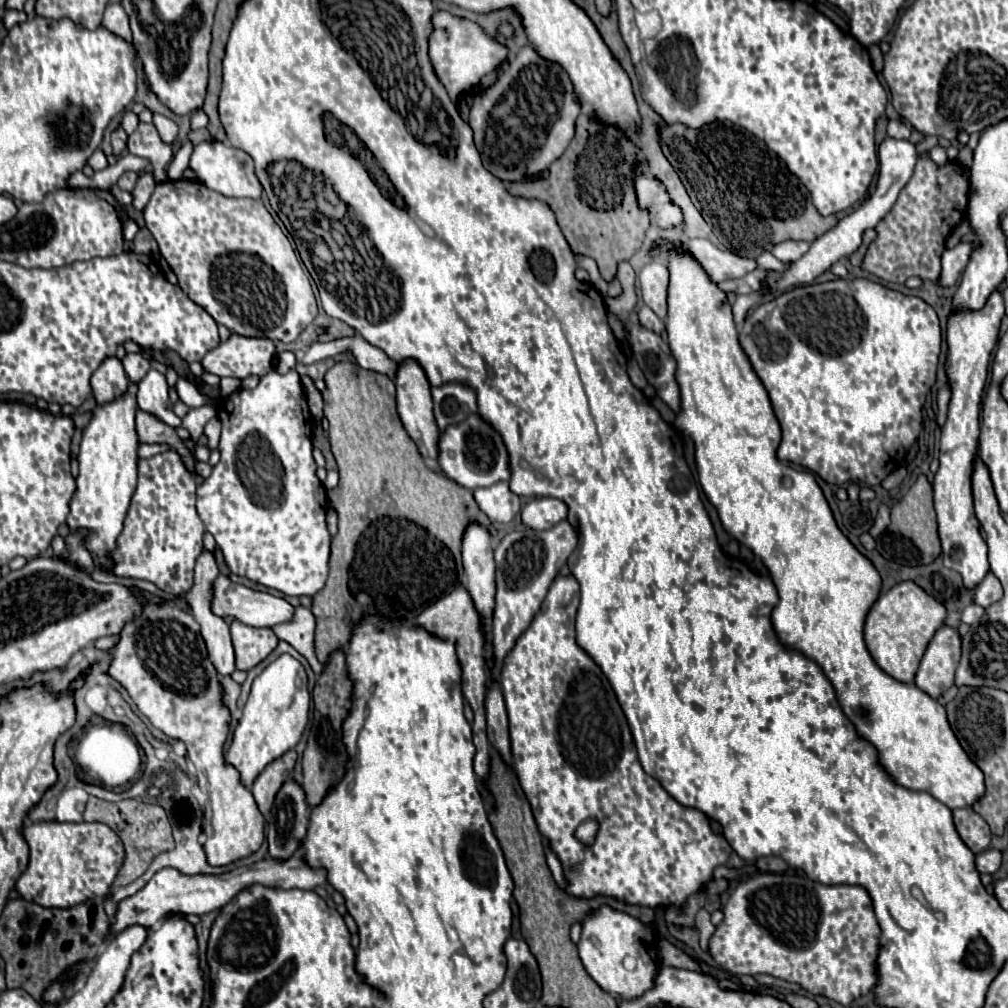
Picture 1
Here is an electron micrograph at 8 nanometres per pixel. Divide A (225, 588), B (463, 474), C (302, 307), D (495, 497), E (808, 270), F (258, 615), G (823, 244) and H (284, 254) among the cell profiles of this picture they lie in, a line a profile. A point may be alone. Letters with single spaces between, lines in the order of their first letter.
A F
B
C H
D
E G

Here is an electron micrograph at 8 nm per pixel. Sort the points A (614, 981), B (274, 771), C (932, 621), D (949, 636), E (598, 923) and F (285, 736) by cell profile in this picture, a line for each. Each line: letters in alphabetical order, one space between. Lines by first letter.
A E
B
C
D
F

